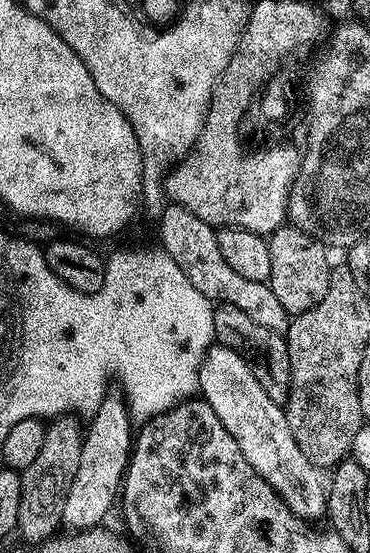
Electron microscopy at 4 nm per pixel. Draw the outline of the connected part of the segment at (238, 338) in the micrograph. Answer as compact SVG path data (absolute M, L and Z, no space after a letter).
M222 302L214 305L213 330L215 340L222 347L232 348L234 352L239 352L241 358L253 370L253 374L261 382L265 394L273 398L273 402L283 406L287 402L287 391L291 385L291 371L289 370L289 350L283 332L274 332L265 326L257 326L245 310L237 310L237 306L224 304Z

